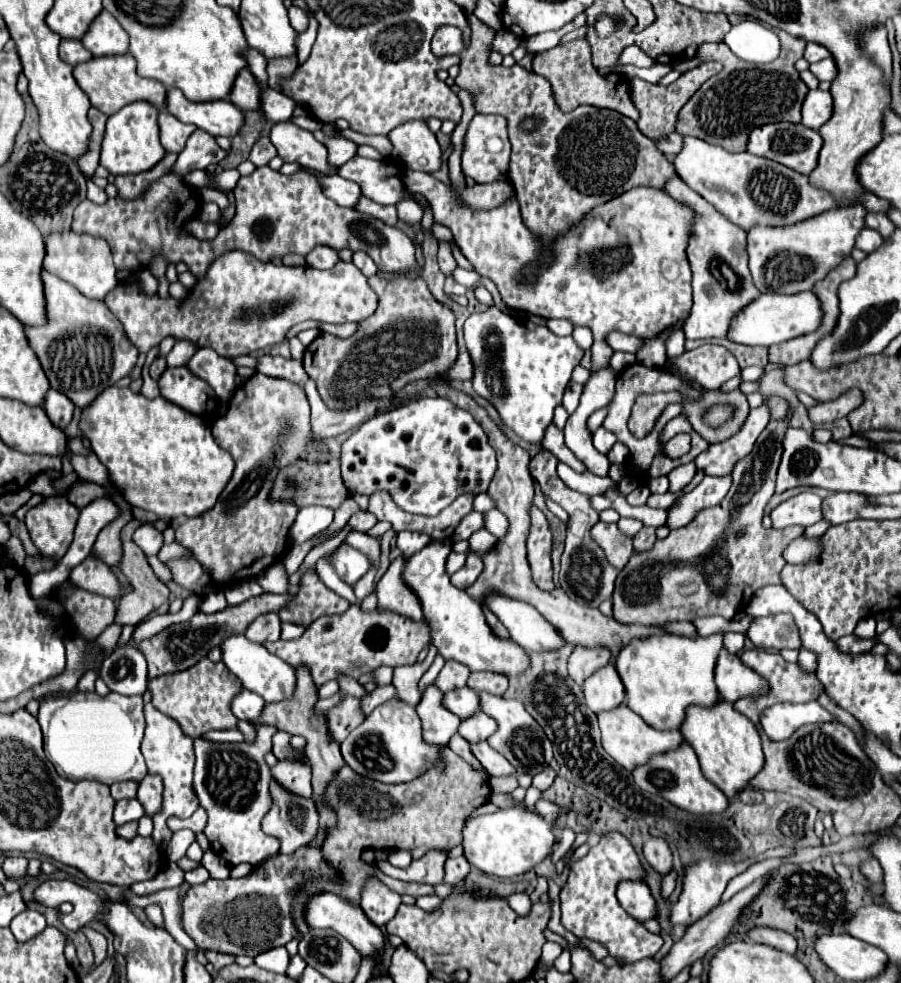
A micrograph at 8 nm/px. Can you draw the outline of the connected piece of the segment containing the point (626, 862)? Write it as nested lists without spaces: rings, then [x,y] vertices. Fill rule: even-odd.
[[[607,832],[581,860],[571,862],[569,878],[561,890],[561,924],[577,938],[599,942],[617,964],[627,966],[651,958],[663,946],[659,934],[651,934],[641,922],[633,920],[619,904],[615,892],[621,880],[645,880],[645,868],[631,842],[619,832]]]

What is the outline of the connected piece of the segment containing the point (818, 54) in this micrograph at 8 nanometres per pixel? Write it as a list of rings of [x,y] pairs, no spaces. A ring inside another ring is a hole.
[[[809,42],[807,44],[807,48],[805,48],[805,60],[809,62],[809,64],[813,64],[813,62],[819,62],[819,60],[823,60],[823,58],[827,58],[829,56],[829,50],[825,50],[825,46],[821,46],[821,44],[817,44],[817,42]]]

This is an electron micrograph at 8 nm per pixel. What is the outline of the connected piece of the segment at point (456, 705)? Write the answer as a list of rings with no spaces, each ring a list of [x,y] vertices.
[[[469,688],[451,690],[445,694],[445,706],[449,706],[449,710],[453,710],[453,714],[457,714],[461,720],[465,720],[481,710],[481,698],[475,690],[469,690]]]

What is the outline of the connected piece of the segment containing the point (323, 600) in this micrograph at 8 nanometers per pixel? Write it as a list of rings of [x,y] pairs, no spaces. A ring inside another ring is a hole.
[[[313,568],[308,569],[301,577],[297,592],[297,602],[281,610],[279,618],[283,622],[301,624],[303,628],[311,626],[317,618],[325,614],[345,612],[349,602],[329,590],[319,579]]]

